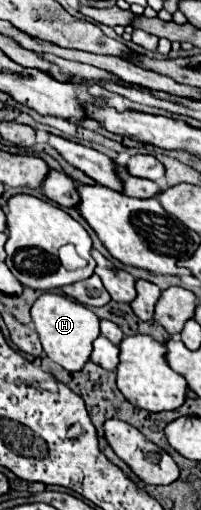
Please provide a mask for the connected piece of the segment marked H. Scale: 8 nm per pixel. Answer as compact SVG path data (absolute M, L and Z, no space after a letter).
M46 292L32 306L32 322L36 326L36 332L40 334L42 348L50 360L60 364L68 372L78 372L84 368L92 352L92 342L96 336L100 336L100 320L90 308L66 296Z

